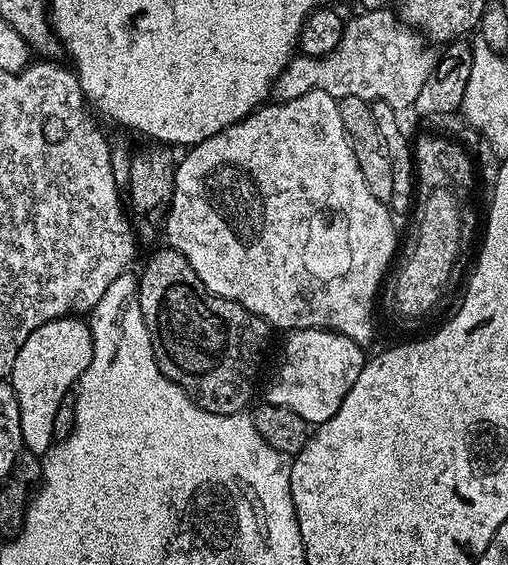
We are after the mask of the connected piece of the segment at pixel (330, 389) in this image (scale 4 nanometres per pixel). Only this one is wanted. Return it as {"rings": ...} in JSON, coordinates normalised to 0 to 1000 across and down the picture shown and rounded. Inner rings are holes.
{"rings":[[[579,584],[563,589],[561,614],[553,619],[553,642],[518,697],[520,710],[573,722],[610,750],[652,743],[675,715],[675,701],[691,694],[707,658],[722,639],[713,607],[691,602],[657,584]]]}

